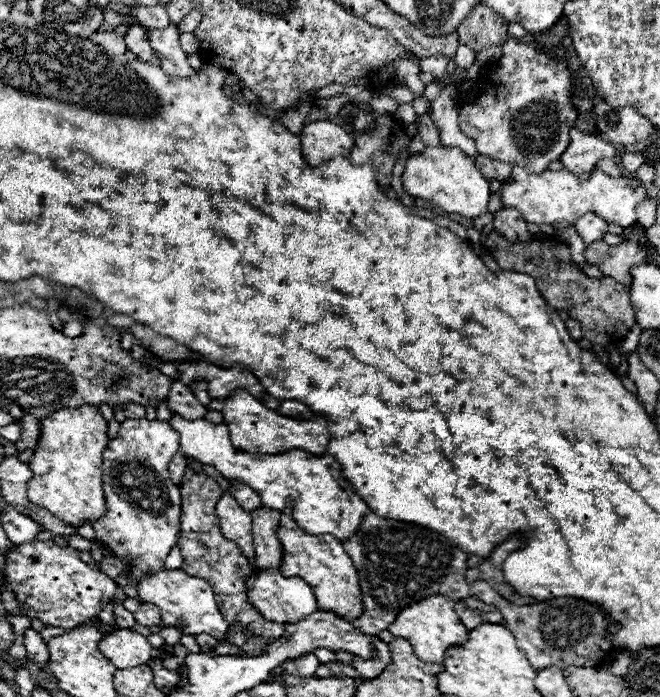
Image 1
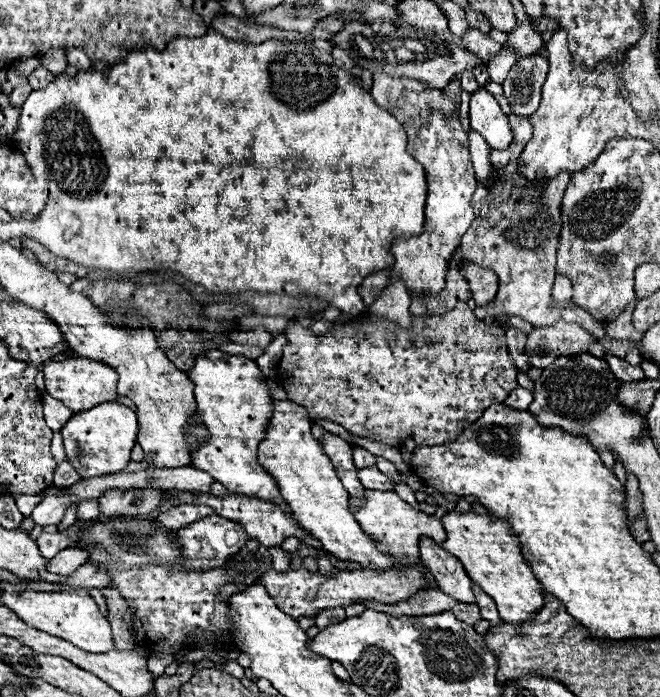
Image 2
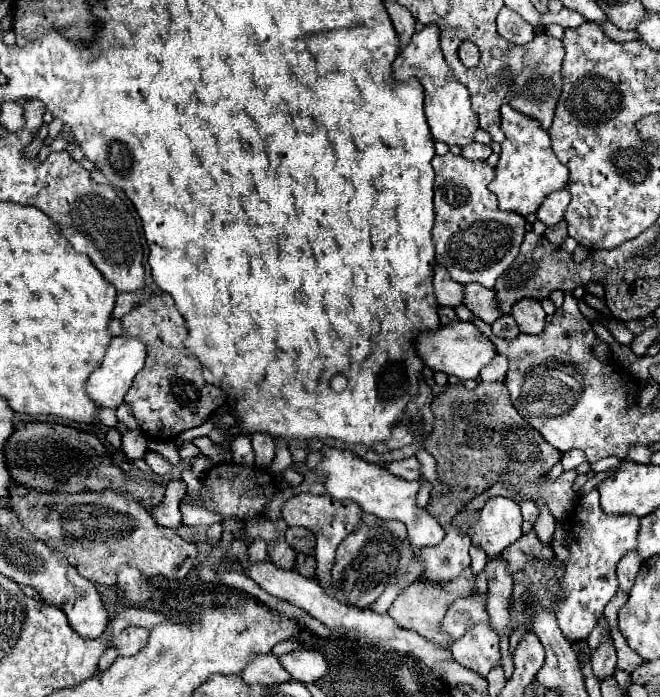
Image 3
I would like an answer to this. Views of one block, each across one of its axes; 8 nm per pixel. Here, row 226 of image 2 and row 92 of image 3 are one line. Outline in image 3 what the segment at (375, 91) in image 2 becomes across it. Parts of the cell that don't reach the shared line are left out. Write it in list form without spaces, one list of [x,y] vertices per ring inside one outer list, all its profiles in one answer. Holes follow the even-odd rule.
[[[426,26],[424,30],[416,32],[406,48],[398,54],[398,58],[392,64],[392,78],[396,82],[408,82],[410,78],[416,78],[424,88],[424,104],[426,104],[426,118],[432,130],[434,140],[440,140],[448,146],[456,144],[460,148],[472,144],[474,132],[478,130],[478,116],[474,114],[470,106],[470,94],[464,84],[460,84],[452,70],[448,70],[448,64],[440,50],[440,36],[436,26]]]

